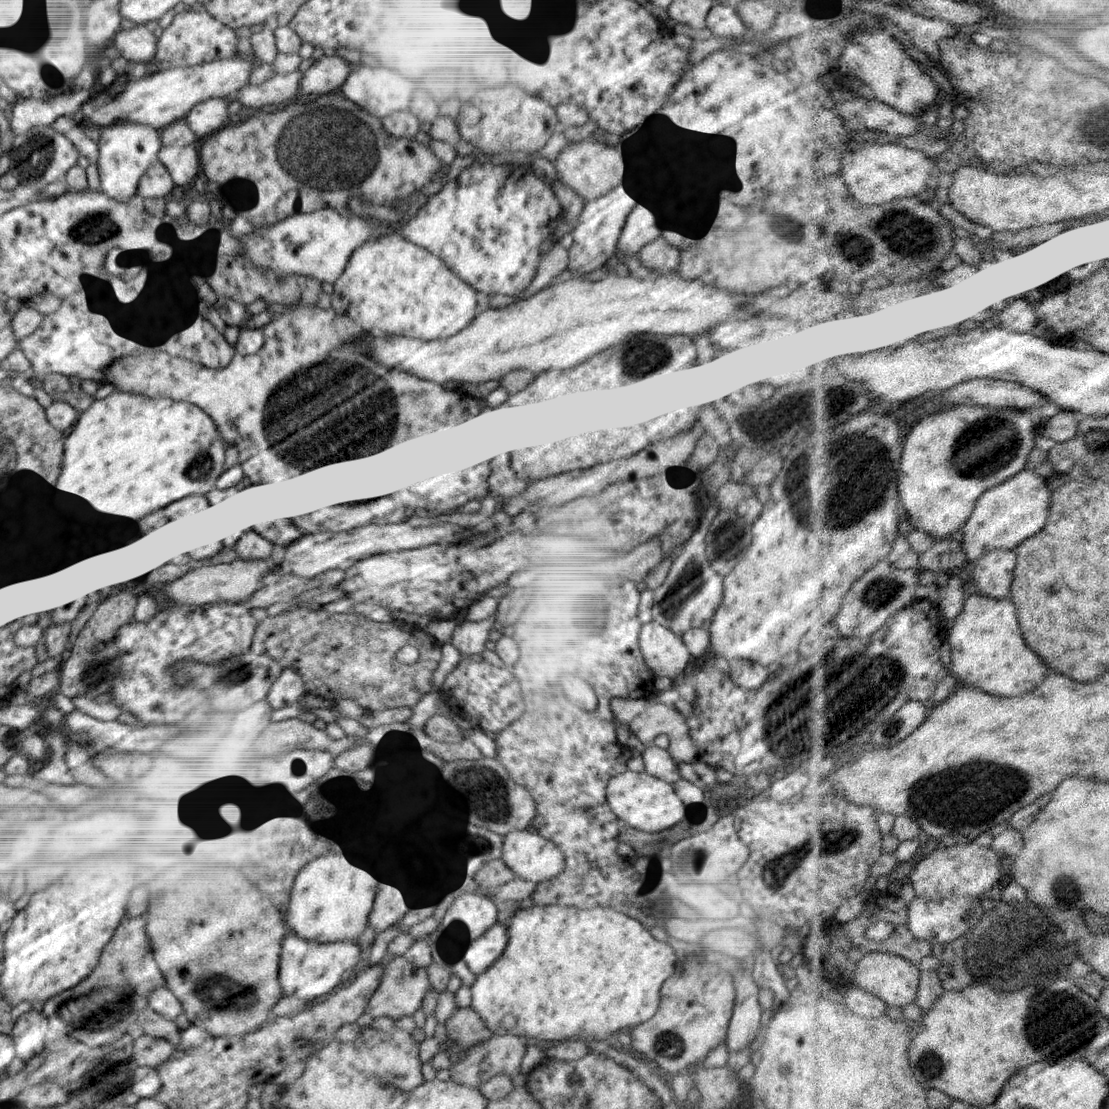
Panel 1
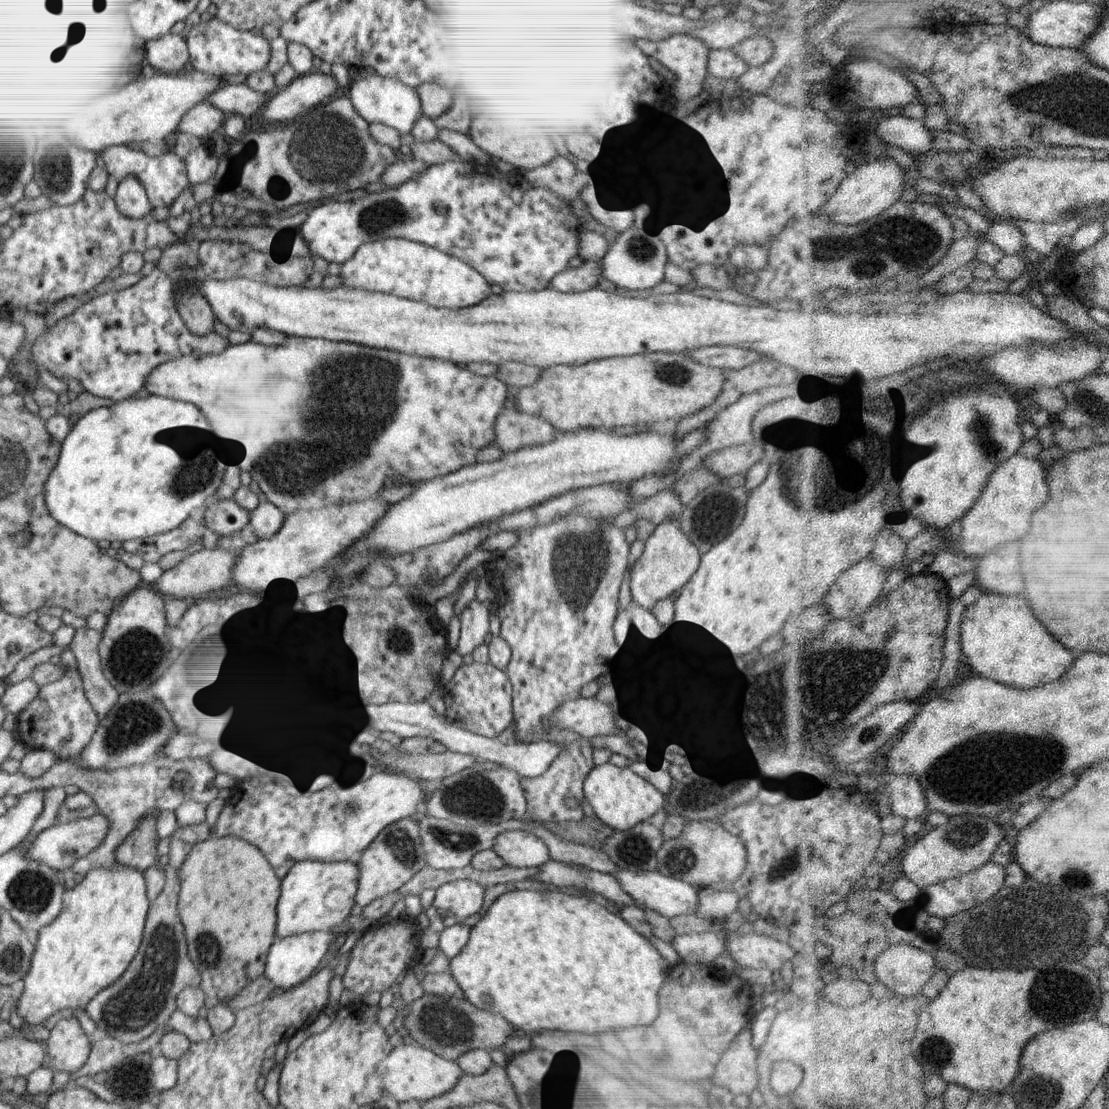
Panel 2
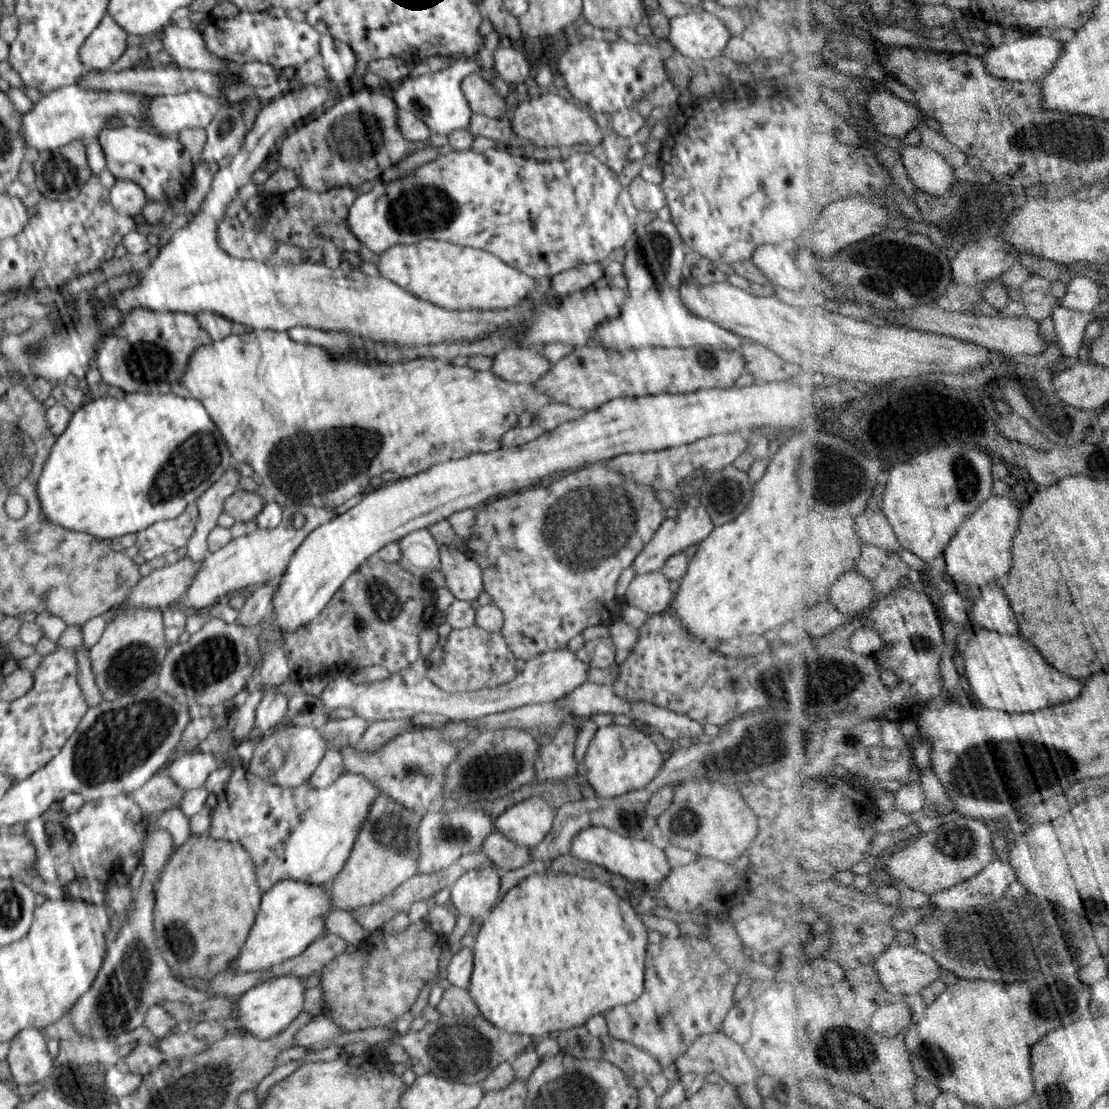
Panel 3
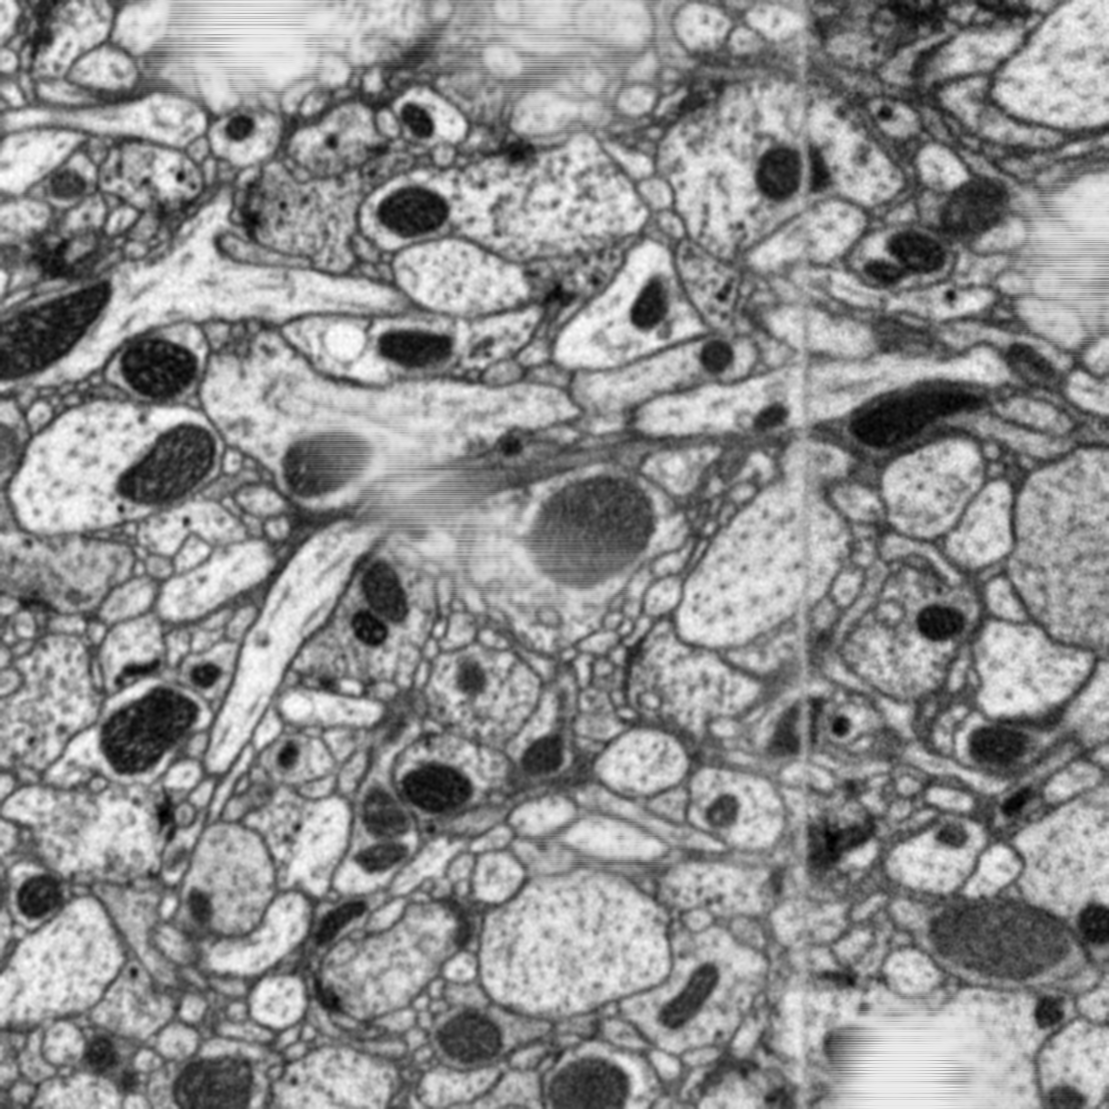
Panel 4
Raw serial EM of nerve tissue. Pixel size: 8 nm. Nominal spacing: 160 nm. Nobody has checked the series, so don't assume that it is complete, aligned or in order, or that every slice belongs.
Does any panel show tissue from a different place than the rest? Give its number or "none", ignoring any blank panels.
none

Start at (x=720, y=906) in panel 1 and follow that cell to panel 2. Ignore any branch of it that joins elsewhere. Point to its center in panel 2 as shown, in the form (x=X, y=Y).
(x=670, y=896)

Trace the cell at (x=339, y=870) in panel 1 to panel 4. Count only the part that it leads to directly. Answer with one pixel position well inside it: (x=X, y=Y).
(x=288, y=920)

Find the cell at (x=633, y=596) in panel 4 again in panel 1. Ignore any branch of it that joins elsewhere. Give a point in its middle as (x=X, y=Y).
(x=694, y=592)

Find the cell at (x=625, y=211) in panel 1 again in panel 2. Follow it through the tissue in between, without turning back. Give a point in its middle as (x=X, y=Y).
(x=578, y=280)

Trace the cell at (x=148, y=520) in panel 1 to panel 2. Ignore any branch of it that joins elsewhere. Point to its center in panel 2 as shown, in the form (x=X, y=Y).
(x=189, y=533)

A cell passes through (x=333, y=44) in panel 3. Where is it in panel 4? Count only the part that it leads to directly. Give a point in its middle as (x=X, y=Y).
(x=334, y=72)

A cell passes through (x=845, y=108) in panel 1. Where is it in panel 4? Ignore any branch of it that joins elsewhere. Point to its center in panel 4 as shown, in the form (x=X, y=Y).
(x=938, y=165)

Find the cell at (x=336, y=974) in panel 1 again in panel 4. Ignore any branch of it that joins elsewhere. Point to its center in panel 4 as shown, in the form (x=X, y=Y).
(x=277, y=1001)

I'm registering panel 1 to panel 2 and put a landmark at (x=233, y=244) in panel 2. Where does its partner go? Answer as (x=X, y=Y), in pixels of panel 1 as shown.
(x=229, y=243)

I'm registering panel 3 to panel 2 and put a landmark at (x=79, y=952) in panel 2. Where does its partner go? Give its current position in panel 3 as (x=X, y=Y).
(x=38, y=962)

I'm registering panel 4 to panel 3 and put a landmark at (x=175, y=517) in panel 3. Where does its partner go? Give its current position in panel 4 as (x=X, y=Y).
(x=168, y=516)

